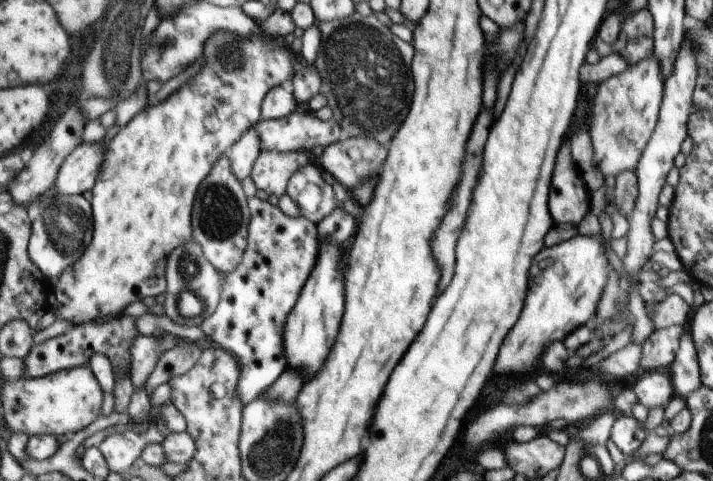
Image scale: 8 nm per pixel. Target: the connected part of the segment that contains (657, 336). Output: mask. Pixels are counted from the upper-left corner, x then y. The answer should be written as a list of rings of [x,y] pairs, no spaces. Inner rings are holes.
[[[671,325],[652,332],[641,345],[640,367],[650,371],[670,366],[676,357],[680,338],[686,329],[687,326]]]

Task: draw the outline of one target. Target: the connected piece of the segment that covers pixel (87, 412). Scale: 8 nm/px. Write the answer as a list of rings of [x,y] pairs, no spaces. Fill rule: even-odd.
[[[76,366],[67,370],[60,370],[38,378],[18,378],[14,382],[3,382],[1,392],[2,421],[6,433],[23,433],[29,438],[32,436],[53,435],[64,436],[67,433],[76,433],[85,430],[92,422],[102,416],[101,409],[104,393],[98,380],[88,366]]]

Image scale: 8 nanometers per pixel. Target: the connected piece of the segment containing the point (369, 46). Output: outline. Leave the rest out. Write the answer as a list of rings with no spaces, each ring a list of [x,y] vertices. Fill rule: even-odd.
[[[355,13],[346,16],[346,19],[318,20],[315,18],[314,26],[318,28],[322,36],[318,58],[314,61],[314,68],[320,74],[322,87],[319,93],[326,97],[328,106],[333,112],[333,119],[340,124],[345,138],[356,137],[360,134],[372,137],[382,146],[387,146],[396,134],[398,126],[406,118],[414,94],[414,78],[410,72],[415,50],[412,44],[400,40],[394,32],[384,26],[374,13],[370,16],[361,16]]]

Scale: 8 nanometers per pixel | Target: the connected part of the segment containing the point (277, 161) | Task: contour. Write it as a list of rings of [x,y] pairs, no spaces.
[[[261,152],[250,178],[256,188],[264,191],[264,196],[282,197],[287,190],[290,178],[314,157],[307,152]]]

